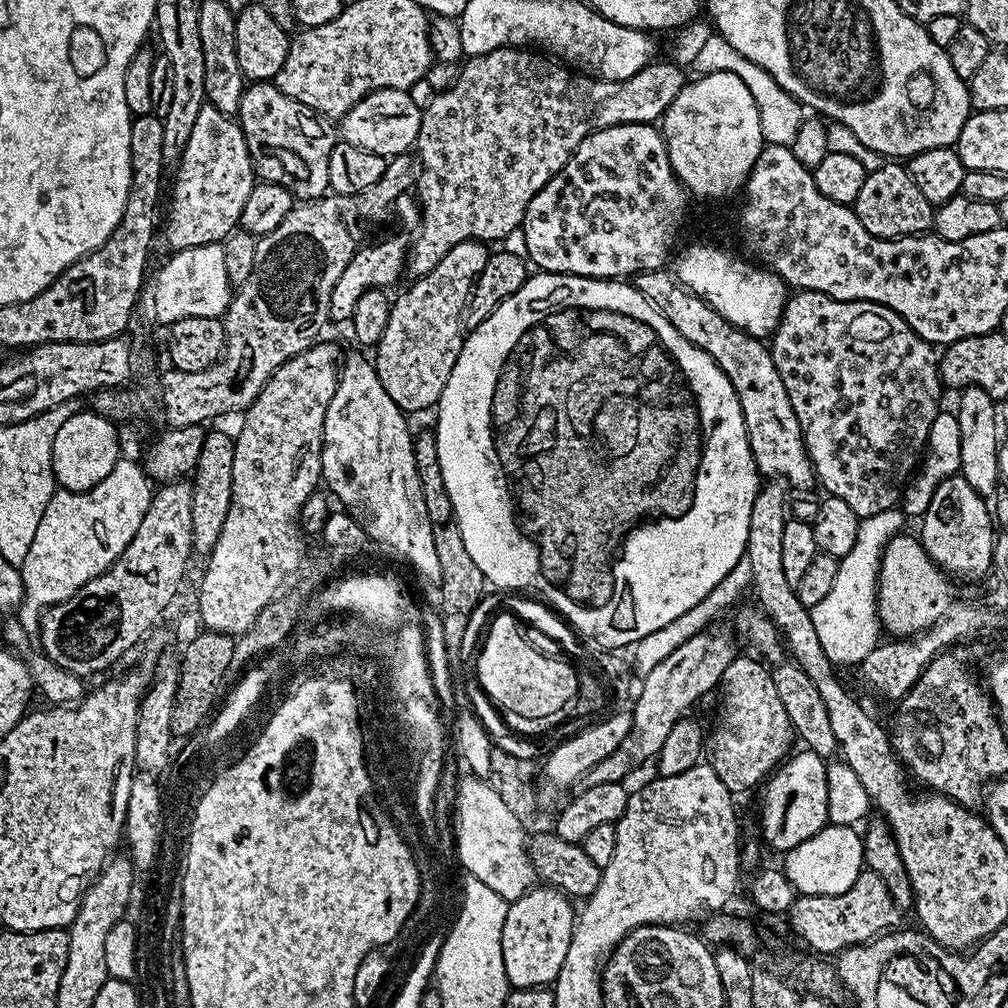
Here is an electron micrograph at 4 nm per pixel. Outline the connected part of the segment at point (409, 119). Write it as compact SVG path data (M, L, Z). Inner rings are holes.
M380 88L358 101L345 116L339 117L338 132L350 146L362 146L385 158L400 156L411 149L420 133L421 105L412 101L413 93L403 88Z

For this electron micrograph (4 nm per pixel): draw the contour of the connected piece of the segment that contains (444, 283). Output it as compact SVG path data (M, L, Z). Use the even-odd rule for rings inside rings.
M467 240L458 242L425 276L413 279L412 285L392 301L390 322L386 322L386 334L382 334L379 344L375 345L374 363L376 373L390 398L400 407L401 412L413 414L423 408L431 409L439 404L440 395L450 378L450 370L454 370L454 362L458 362L458 354L466 339L464 313L468 300L472 297L472 287L476 285L478 274L482 274L482 266L486 266L490 248L485 241Z

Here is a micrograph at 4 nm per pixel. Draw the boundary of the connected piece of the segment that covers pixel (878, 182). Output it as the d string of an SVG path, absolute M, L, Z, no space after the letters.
M884 162L881 168L867 173L862 182L862 190L858 190L858 198L854 205L858 222L879 240L896 240L899 236L918 236L927 233L934 224L934 206L926 202L922 190L914 186L914 178L910 178L907 167L900 162Z

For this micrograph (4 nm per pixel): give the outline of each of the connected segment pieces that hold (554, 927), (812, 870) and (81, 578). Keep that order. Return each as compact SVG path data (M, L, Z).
M534 886L522 898L518 898L517 900L513 900L511 903L509 903L508 909L506 910L506 922L502 926L502 963L504 963L506 966L506 978L508 979L509 985L511 985L512 988L542 988L545 986L555 985L556 979L558 978L558 970L562 970L562 962L566 962L566 950L570 950L570 938L572 937L572 929L577 927L578 924L577 917L574 915L574 908L572 912L572 905L574 905L573 901L569 899L568 896L566 896L559 889L549 886Z
M829 823L814 838L806 838L783 857L782 871L799 895L833 896L846 894L860 876L864 863L864 841L855 827Z
M121 458L116 461L114 470L110 470L110 474L106 474L106 478L102 478L102 482L90 491L56 491L50 498L50 506L46 506L46 514L42 514L42 522L38 522L38 530L34 534L34 542L30 542L26 558L18 566L24 583L26 607L39 613L45 606L75 596L82 586L86 586L86 582L90 582L90 578L98 578L98 574L107 572L109 566L124 553L126 546L130 546L138 526L142 526L142 518L146 518L146 510L152 504L154 488L151 486L148 473L137 461L135 464L132 460Z

